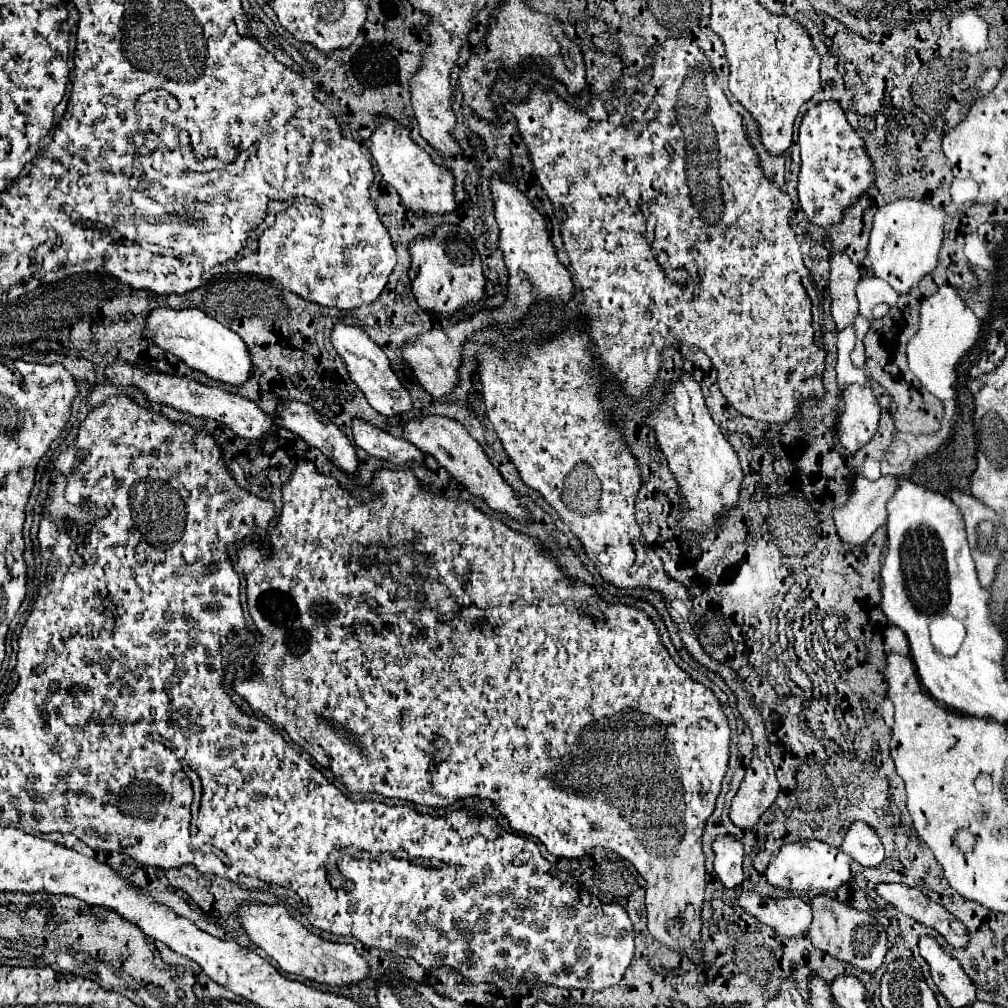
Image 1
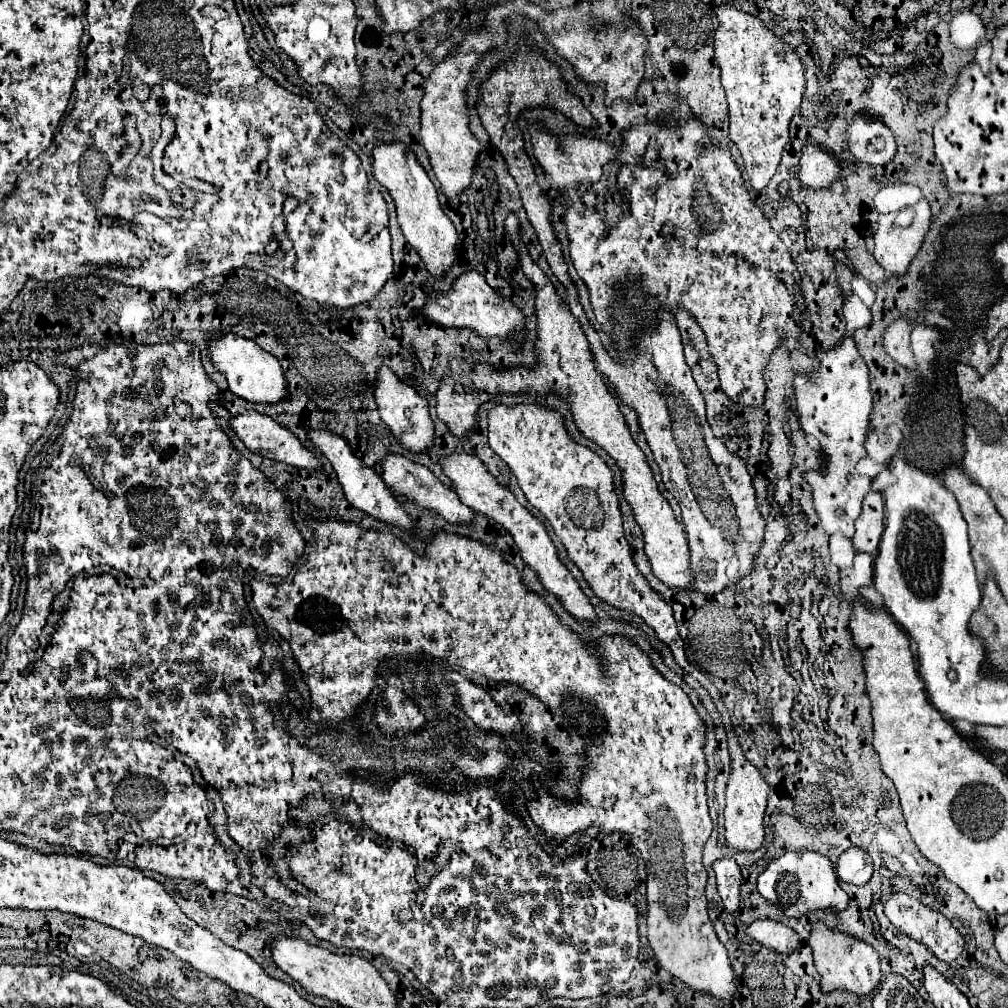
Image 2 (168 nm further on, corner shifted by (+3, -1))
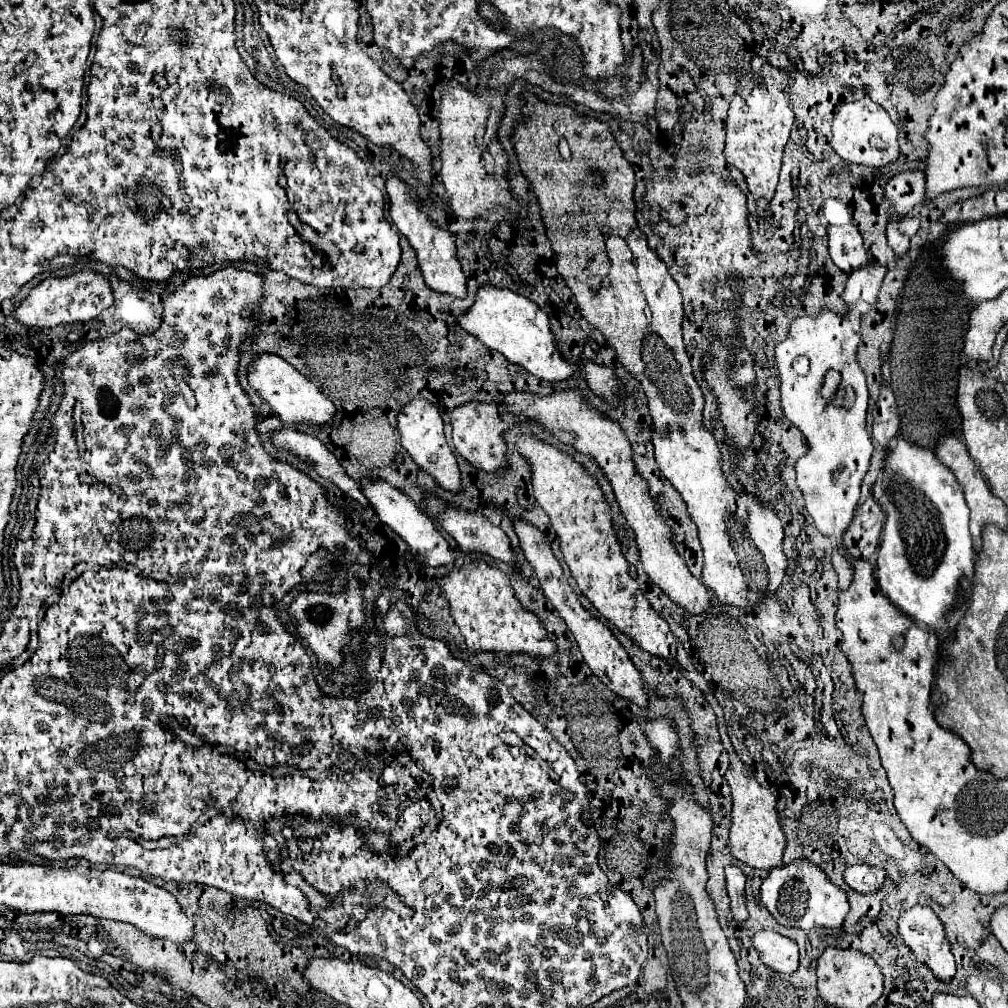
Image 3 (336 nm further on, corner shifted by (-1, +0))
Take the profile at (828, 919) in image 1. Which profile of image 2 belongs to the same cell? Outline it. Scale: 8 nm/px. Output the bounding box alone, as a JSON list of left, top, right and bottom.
[809,922,881,996]

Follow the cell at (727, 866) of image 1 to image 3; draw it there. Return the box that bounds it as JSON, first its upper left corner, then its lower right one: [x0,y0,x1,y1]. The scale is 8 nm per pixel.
[725,865,749,923]

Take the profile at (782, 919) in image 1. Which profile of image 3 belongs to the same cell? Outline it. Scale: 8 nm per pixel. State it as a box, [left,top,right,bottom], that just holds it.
[753,931,799,975]

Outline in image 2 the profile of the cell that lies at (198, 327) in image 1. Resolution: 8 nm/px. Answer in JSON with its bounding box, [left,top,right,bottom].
[209,334,289,404]

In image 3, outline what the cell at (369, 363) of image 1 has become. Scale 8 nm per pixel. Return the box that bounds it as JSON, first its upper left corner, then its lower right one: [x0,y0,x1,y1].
[397,397,461,491]

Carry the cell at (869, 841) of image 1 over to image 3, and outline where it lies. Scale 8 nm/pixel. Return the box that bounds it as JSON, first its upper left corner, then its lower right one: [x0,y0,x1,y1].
[843,865,885,893]

